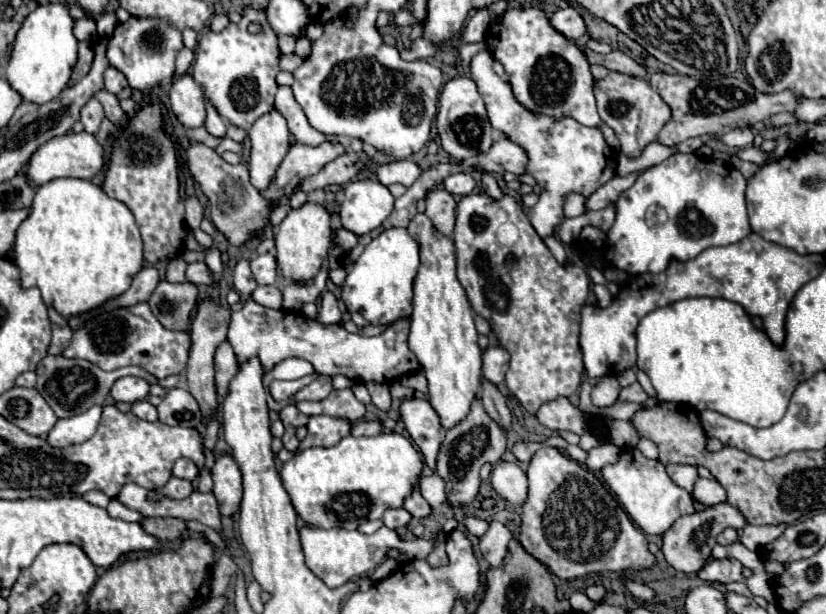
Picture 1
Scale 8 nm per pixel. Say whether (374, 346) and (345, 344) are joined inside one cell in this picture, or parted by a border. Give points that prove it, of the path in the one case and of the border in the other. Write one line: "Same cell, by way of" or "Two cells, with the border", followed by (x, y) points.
Same cell, by way of (360, 346)

